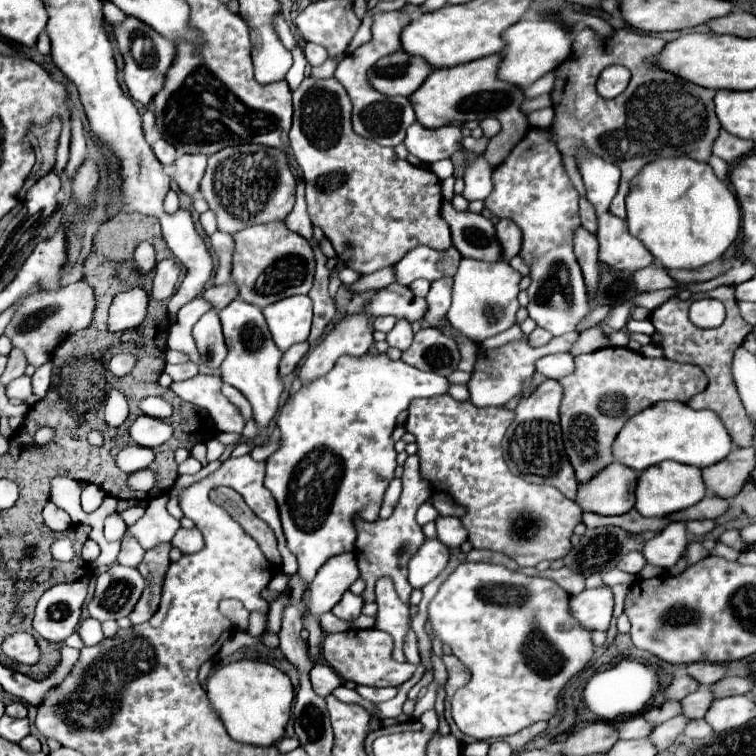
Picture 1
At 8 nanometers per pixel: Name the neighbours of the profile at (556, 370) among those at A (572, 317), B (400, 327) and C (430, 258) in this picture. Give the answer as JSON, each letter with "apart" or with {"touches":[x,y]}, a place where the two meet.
{"A":"apart","B":"apart","C":"apart"}

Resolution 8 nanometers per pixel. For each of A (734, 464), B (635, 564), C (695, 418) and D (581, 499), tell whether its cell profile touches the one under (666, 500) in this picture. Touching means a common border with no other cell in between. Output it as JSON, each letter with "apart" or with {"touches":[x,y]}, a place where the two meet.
{"A":{"touches":[703,481]},"B":"apart","C":{"touches":[671,460]},"D":{"touches":[635,489]}}

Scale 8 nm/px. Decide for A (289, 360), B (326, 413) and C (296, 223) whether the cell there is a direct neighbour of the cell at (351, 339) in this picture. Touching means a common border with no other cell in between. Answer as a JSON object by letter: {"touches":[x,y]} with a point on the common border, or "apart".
{"A":{"touches":[302,358]},"B":{"touches":[334,365]},"C":"apart"}

